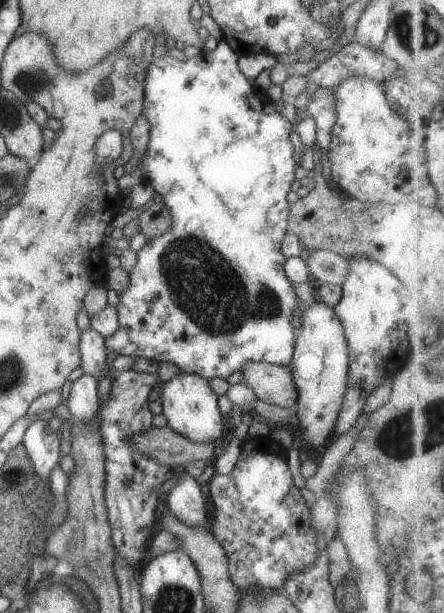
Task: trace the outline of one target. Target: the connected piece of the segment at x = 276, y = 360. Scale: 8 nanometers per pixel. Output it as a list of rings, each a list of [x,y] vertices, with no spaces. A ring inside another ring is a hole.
[[[221,38],[213,50],[201,51],[195,58],[181,61],[165,54],[163,58],[153,59],[145,69],[143,79],[143,98],[141,114],[149,125],[149,140],[141,155],[141,180],[149,184],[161,196],[161,201],[171,214],[171,226],[161,236],[147,239],[143,248],[136,252],[136,262],[129,273],[129,285],[118,294],[116,309],[117,328],[111,336],[104,338],[105,348],[124,354],[131,358],[145,358],[153,362],[167,362],[179,368],[179,371],[193,373],[201,378],[226,378],[235,370],[239,370],[245,362],[265,362],[288,366],[292,357],[297,333],[291,326],[291,315],[298,298],[293,292],[293,286],[285,276],[283,263],[285,257],[280,253],[280,242],[287,230],[289,204],[285,196],[293,182],[293,148],[289,134],[293,125],[285,120],[283,112],[274,109],[272,102],[262,92],[257,92],[253,82],[249,80],[238,67],[238,54]]]

